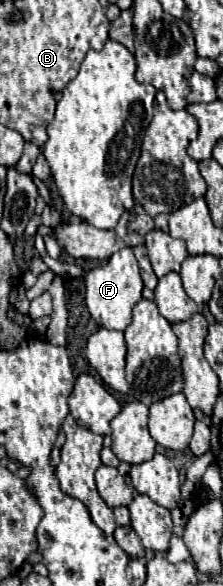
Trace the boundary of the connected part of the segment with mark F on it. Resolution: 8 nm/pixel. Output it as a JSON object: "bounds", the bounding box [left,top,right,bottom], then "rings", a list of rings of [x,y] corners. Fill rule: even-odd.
{"bounds":[85,248,143,330],"rings":[[[131,248],[115,252],[105,266],[89,270],[85,274],[85,290],[87,290],[85,304],[91,318],[107,330],[125,330],[131,322],[131,310],[141,300],[141,290],[143,290],[139,266]]]}

